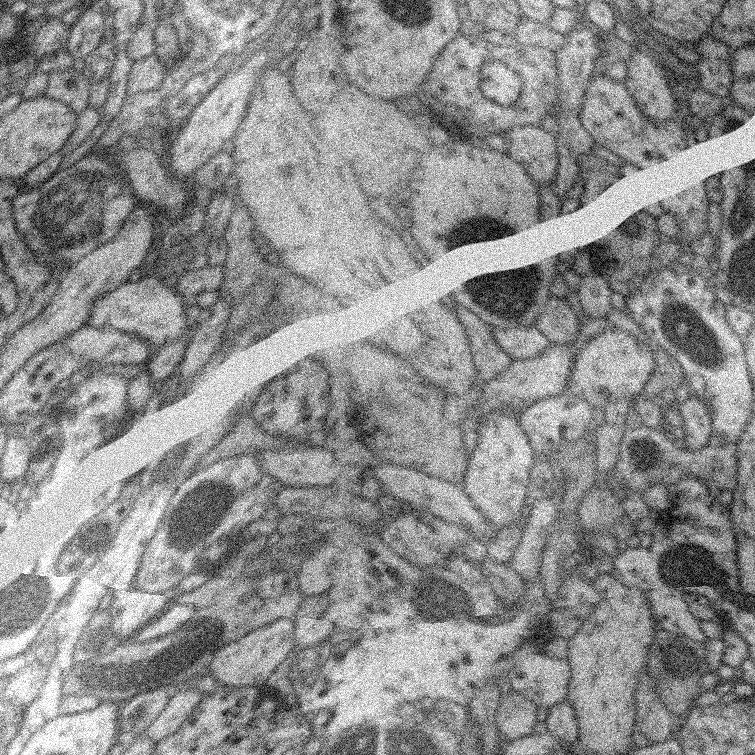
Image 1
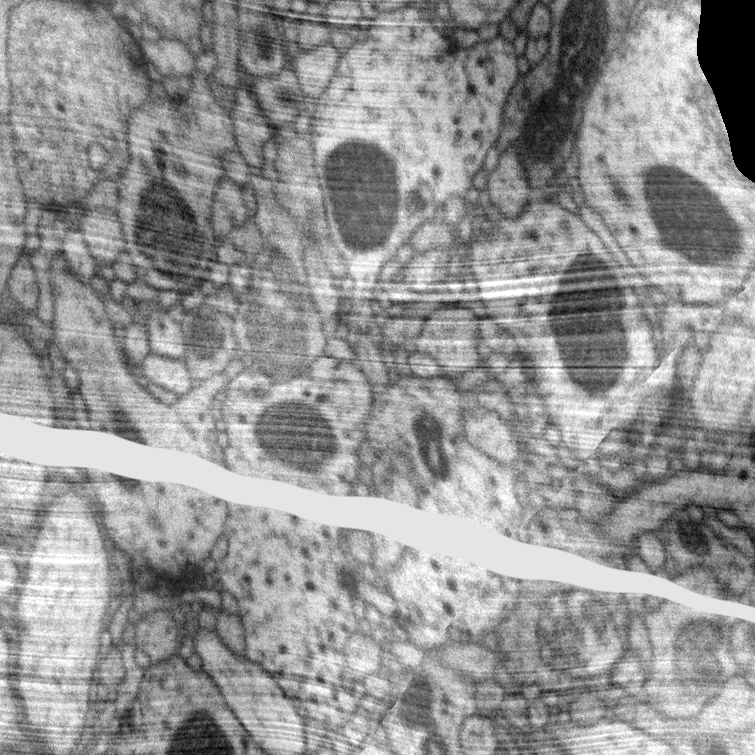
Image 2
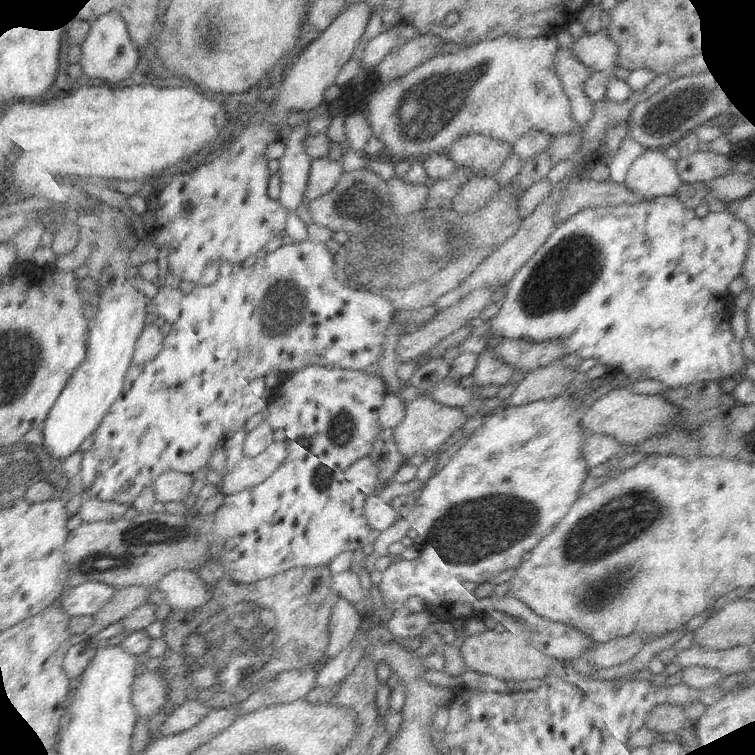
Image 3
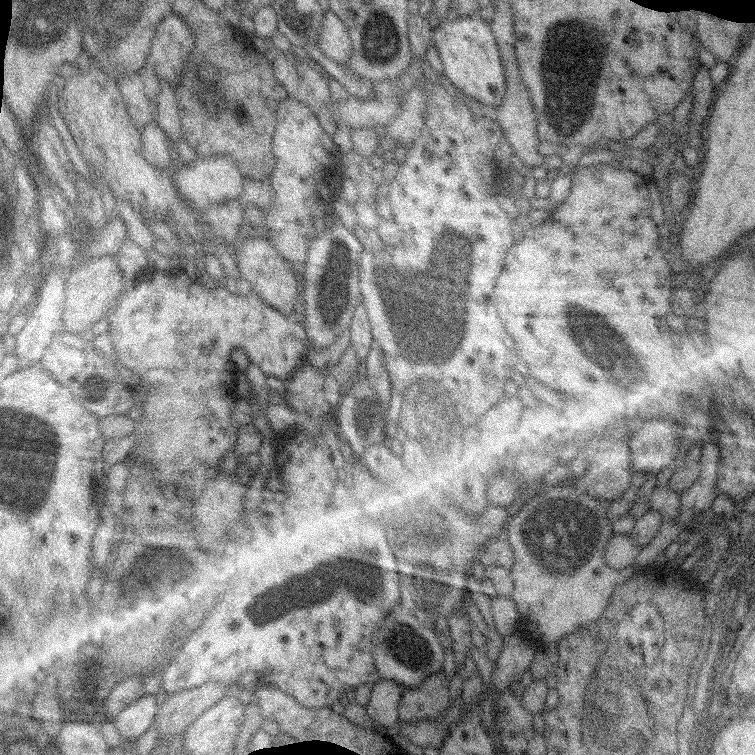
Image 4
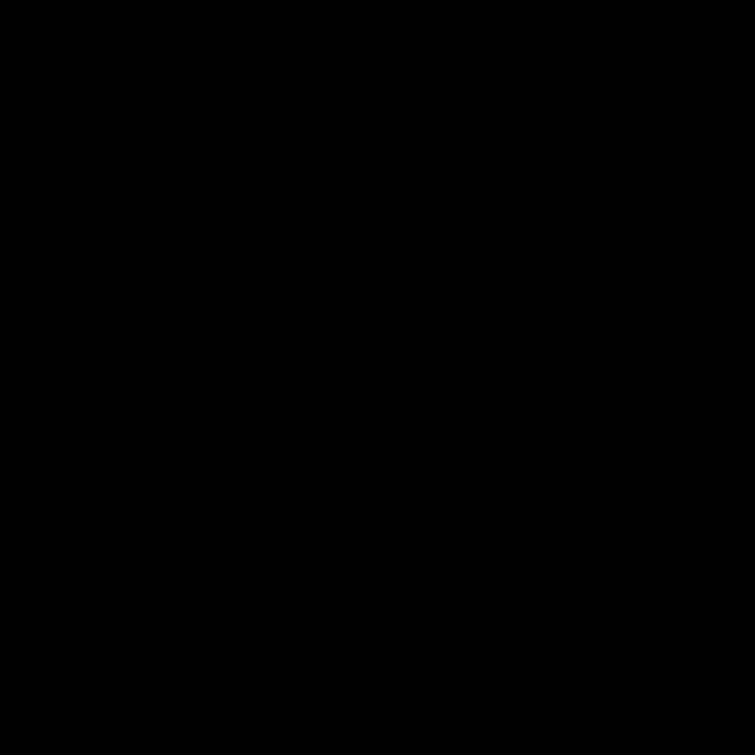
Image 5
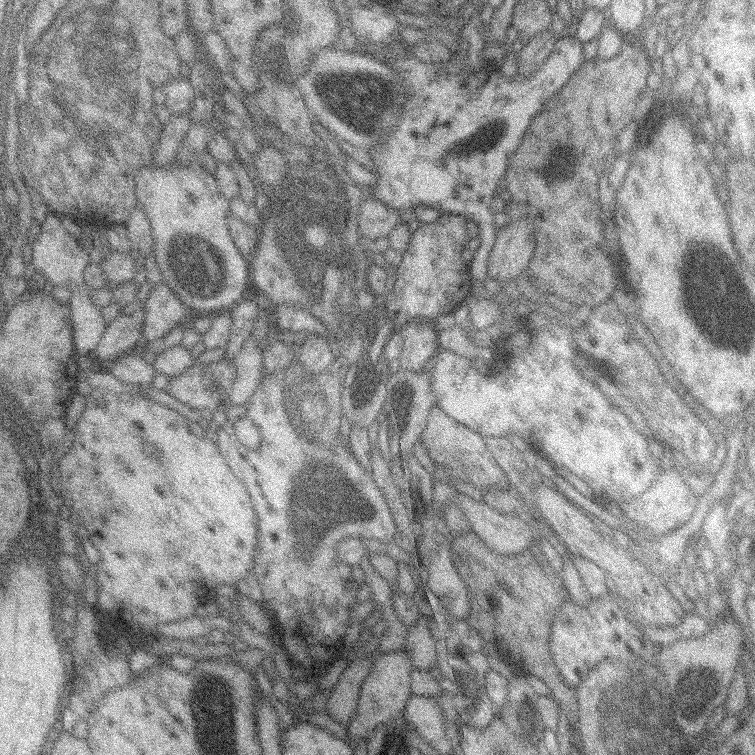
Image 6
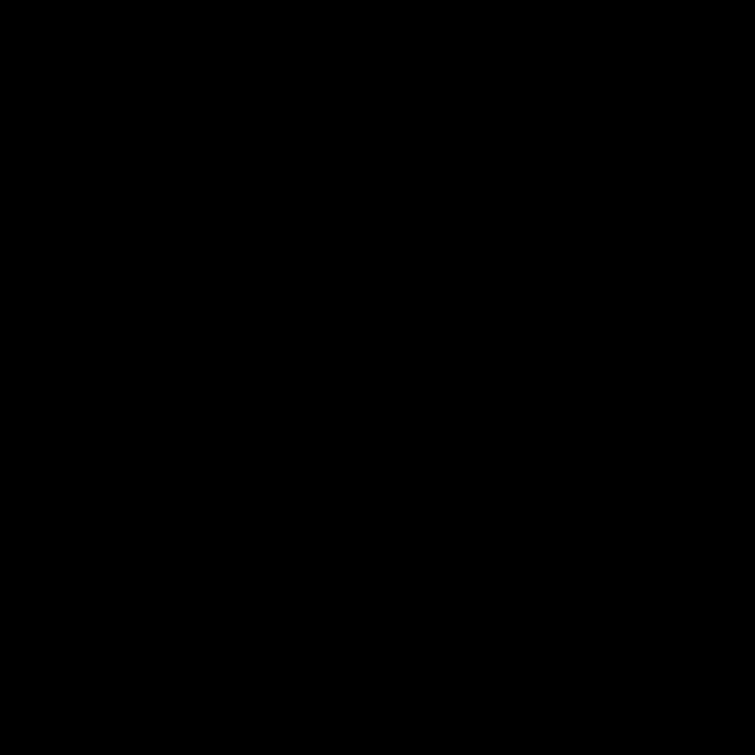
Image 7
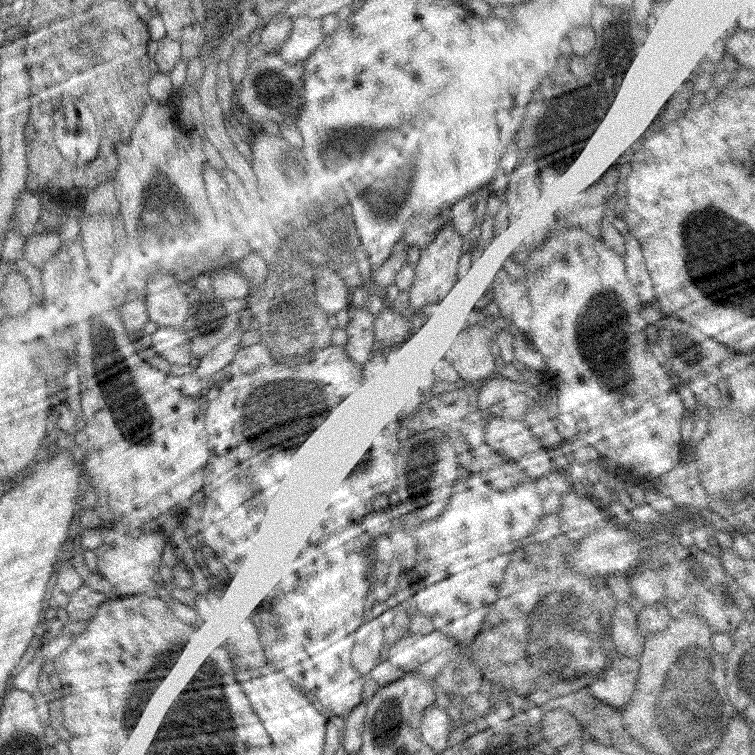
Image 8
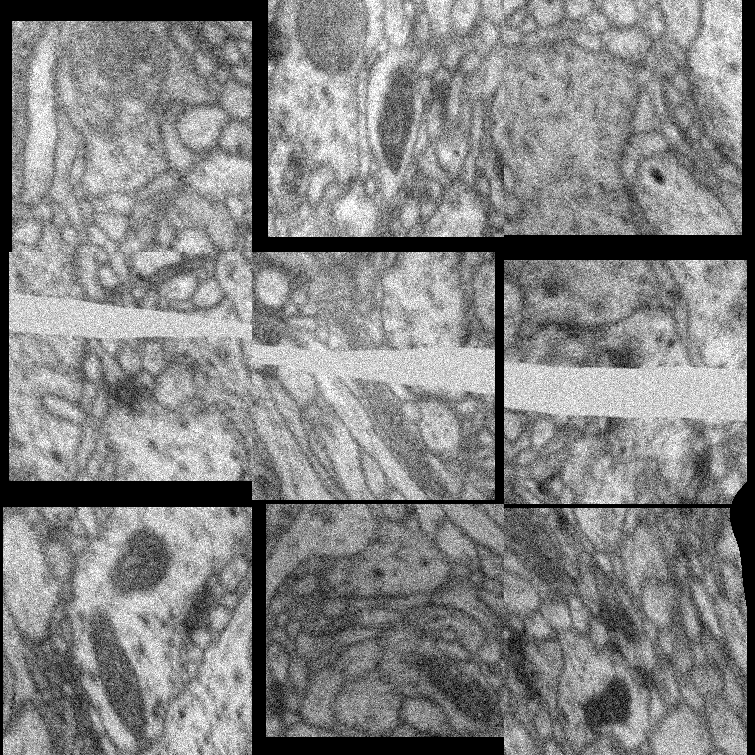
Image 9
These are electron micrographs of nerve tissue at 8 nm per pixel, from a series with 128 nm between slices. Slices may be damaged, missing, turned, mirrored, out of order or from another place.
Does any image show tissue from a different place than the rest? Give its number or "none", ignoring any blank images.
1

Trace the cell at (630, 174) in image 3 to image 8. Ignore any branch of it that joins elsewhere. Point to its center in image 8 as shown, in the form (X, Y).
(305, 36)

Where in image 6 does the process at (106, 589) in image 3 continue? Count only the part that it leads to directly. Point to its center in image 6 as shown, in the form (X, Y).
(423, 715)

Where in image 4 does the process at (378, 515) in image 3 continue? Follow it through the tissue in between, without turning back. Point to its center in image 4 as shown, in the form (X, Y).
(271, 276)

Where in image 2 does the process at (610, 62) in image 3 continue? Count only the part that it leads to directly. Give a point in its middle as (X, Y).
(170, 58)

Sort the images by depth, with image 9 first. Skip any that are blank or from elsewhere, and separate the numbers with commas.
9, 6, 4, 8, 2, 3

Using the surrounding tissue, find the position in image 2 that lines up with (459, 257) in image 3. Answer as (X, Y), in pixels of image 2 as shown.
(296, 278)

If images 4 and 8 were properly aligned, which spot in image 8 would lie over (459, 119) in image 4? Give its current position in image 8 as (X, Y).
(313, 673)

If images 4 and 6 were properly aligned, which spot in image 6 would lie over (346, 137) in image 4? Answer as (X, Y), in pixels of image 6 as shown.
(418, 627)

